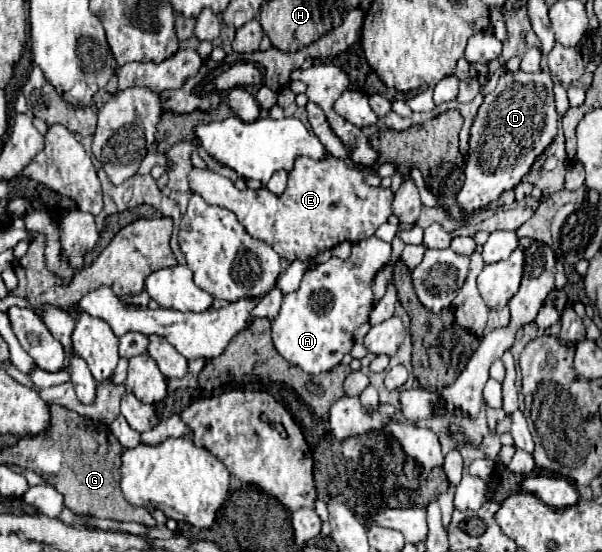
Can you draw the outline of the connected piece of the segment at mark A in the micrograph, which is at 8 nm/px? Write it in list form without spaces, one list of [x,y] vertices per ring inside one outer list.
[[[376,236],[352,246],[348,260],[332,256],[316,270],[308,270],[296,292],[286,294],[278,318],[272,322],[272,340],[282,358],[308,374],[320,374],[334,368],[344,354],[352,350],[352,332],[368,320],[374,306],[372,280],[390,260],[392,246]]]

